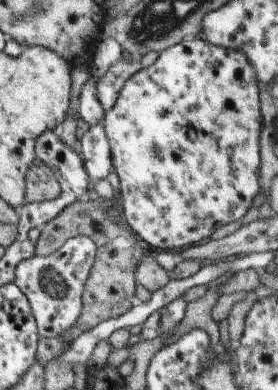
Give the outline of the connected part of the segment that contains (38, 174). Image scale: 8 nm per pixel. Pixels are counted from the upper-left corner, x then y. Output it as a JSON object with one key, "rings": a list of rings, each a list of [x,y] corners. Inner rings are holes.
{"rings":[[[36,159],[26,171],[25,195],[30,201],[49,201],[60,195],[59,185],[54,172],[45,162]]]}

